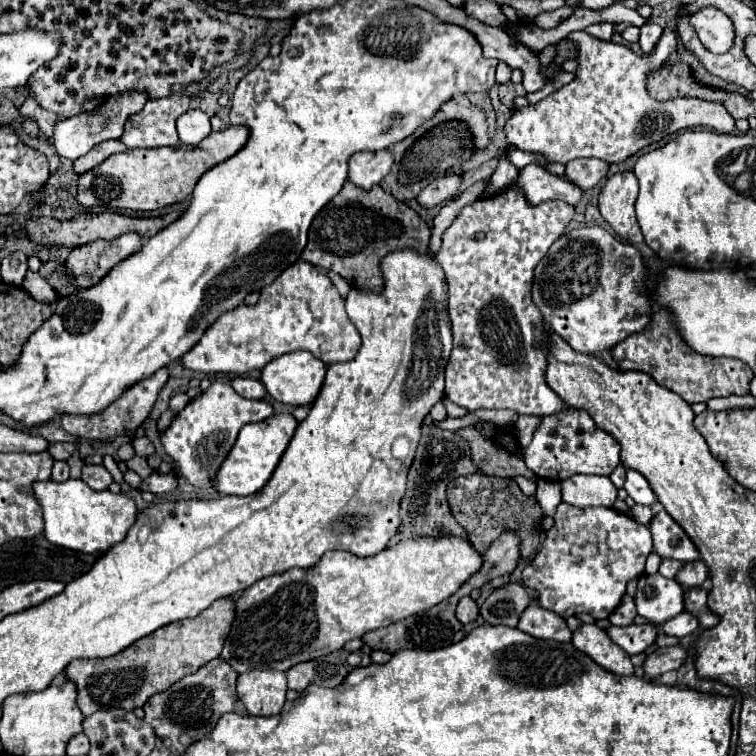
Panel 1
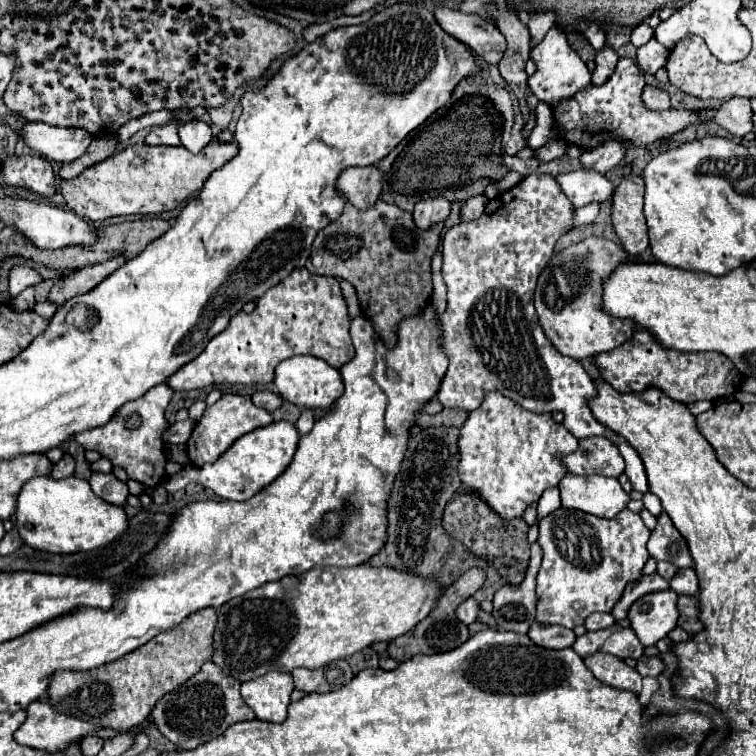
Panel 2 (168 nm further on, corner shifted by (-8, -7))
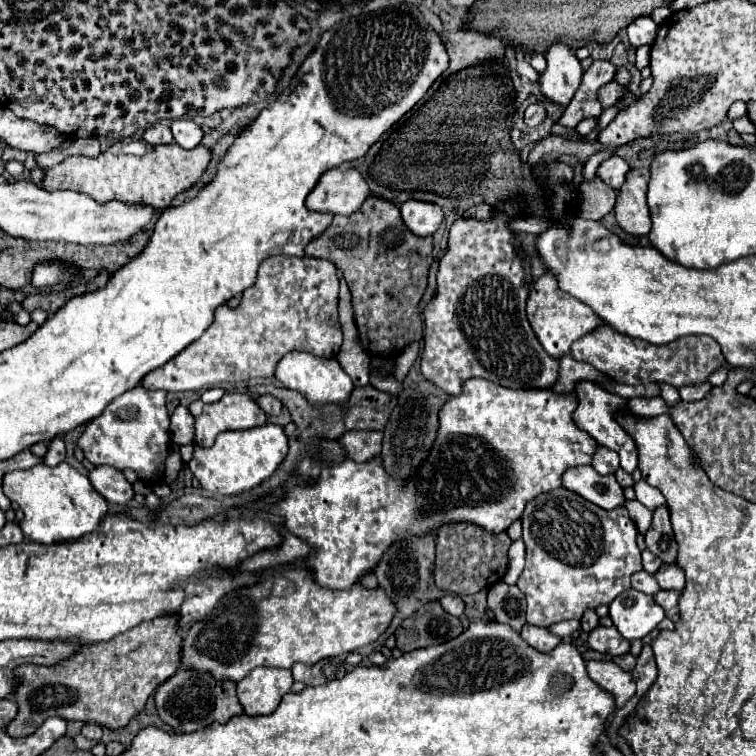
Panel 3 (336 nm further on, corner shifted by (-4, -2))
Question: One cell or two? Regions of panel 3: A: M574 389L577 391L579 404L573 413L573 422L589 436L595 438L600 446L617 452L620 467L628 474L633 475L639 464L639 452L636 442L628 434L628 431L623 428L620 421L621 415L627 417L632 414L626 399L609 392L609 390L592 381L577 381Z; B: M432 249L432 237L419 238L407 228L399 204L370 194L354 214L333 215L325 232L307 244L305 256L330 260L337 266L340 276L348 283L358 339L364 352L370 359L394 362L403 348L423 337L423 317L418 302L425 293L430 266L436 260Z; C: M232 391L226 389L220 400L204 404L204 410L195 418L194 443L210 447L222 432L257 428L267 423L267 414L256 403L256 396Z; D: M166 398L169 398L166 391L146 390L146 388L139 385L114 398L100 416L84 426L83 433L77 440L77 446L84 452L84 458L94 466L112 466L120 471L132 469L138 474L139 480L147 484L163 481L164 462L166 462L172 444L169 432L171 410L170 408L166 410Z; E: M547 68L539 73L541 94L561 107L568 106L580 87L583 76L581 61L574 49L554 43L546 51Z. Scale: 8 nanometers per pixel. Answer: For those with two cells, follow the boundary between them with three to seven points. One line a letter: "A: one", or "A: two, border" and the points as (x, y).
A: one
B: one
C: one
D: one
E: one

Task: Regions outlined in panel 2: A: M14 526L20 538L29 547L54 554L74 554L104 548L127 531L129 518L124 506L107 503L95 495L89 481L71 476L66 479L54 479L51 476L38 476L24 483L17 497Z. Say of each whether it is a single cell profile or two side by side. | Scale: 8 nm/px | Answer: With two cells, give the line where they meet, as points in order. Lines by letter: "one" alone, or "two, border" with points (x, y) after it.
A: one

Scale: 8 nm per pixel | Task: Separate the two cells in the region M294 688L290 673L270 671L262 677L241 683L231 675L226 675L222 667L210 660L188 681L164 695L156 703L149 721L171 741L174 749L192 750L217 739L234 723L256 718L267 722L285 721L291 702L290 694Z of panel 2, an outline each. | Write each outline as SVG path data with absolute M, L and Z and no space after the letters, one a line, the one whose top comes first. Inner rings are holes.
M210 660L188 681L164 695L156 703L149 721L157 727L159 733L171 741L174 749L192 750L217 739L230 725L256 718L254 711L242 699L241 682L231 675L226 675L222 667Z
M270 671L241 683L241 696L261 721L282 722L288 715L290 694L294 688L292 674Z

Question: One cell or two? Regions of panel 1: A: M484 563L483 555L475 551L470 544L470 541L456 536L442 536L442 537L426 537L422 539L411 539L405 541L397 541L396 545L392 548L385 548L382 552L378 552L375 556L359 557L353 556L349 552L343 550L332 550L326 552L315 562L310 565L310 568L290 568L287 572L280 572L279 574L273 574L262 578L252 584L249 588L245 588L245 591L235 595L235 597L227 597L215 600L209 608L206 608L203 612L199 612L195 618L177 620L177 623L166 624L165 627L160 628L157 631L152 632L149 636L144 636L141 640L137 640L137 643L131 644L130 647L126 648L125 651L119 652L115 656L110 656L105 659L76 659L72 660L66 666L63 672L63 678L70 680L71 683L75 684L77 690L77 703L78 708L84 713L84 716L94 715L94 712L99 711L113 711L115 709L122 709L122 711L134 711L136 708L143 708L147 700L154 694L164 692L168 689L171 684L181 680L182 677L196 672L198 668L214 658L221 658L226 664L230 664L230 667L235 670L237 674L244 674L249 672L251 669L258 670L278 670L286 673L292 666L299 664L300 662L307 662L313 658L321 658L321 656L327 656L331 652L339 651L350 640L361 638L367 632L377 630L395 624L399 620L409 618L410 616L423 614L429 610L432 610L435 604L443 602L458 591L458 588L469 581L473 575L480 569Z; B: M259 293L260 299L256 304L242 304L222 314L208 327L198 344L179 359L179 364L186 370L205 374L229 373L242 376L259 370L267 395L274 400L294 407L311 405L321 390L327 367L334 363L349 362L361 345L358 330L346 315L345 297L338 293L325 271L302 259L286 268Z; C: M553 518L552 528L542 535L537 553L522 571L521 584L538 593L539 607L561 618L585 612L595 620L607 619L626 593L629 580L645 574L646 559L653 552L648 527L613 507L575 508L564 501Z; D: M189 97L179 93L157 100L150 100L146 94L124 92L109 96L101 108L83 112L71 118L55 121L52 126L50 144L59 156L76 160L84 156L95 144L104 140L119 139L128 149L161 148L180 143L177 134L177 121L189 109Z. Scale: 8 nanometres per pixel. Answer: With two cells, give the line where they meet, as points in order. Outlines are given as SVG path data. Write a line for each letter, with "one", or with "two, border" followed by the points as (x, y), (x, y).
A: two, border (233, 597), (234, 617), (226, 633), (219, 657)
B: two, border (326, 367), (309, 351), (295, 350), (273, 358), (261, 371)
C: one
D: two, border (148, 99), (124, 123), (119, 139)

